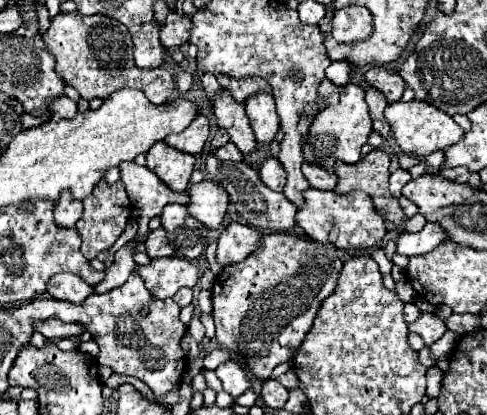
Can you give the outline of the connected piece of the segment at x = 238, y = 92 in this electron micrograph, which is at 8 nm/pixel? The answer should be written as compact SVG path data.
M244 78L244 80L230 80L228 86L230 94L234 96L234 100L238 104L244 104L250 96L258 94L258 92L270 92L272 94L272 86L266 80L260 78Z

